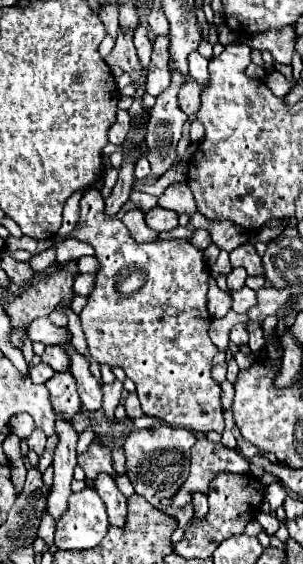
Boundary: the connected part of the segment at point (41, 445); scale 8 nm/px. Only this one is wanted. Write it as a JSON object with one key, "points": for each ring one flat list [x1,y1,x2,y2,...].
{"points":[[35,429,33,433,31,433,31,437,27,439,27,445,29,445,29,449,33,449,39,457,43,455,43,451,45,451,45,435,43,435,43,431,41,429]]}

